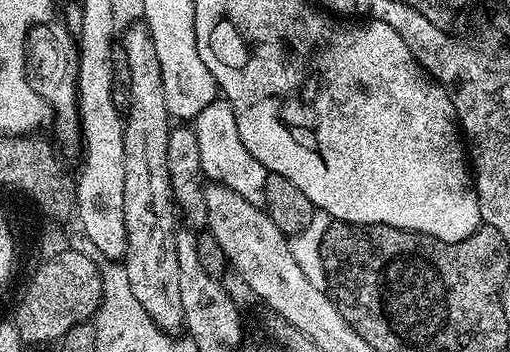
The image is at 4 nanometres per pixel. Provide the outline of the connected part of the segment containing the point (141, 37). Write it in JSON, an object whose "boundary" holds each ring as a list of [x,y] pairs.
{"boundary":[[[136,21],[136,24],[133,25],[132,28],[129,29],[128,32],[124,35],[124,59],[128,62],[128,87],[132,90],[132,100],[129,101],[128,107],[126,103],[126,122],[124,125],[124,144],[126,145],[126,185],[122,189],[122,209],[124,210],[124,220],[126,221],[126,243],[128,245],[128,252],[124,255],[122,260],[124,268],[126,269],[126,277],[130,277],[130,289],[134,293],[134,297],[138,297],[138,301],[141,302],[142,307],[146,309],[146,313],[150,313],[150,317],[163,329],[163,331],[172,333],[175,332],[175,327],[178,329],[184,327],[184,314],[182,313],[182,292],[180,286],[178,285],[178,253],[176,252],[176,233],[178,230],[178,224],[176,224],[176,219],[178,223],[178,207],[174,202],[172,197],[172,186],[170,185],[170,177],[168,176],[168,166],[166,165],[166,145],[168,144],[168,132],[170,130],[170,116],[168,114],[168,110],[166,109],[166,93],[162,89],[162,69],[158,65],[158,53],[154,53],[154,41],[150,37],[150,33],[148,32],[147,27],[144,26],[143,22]]]}

